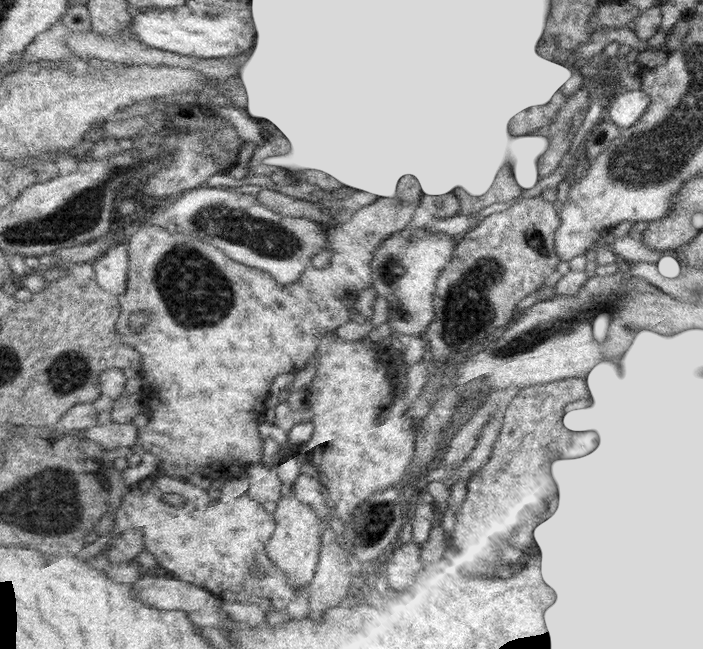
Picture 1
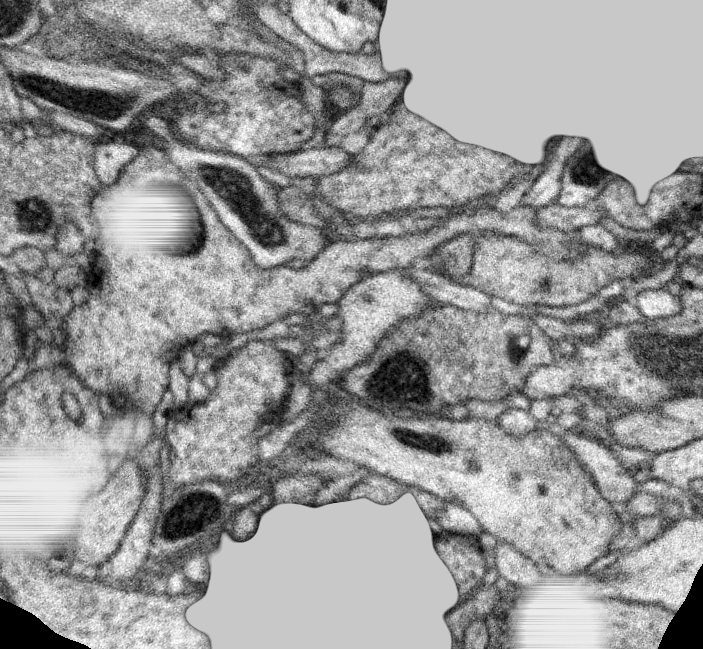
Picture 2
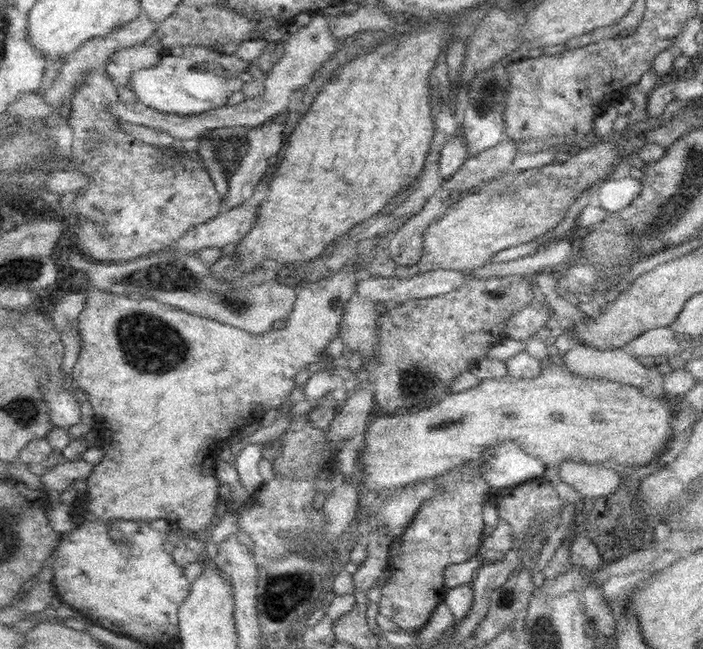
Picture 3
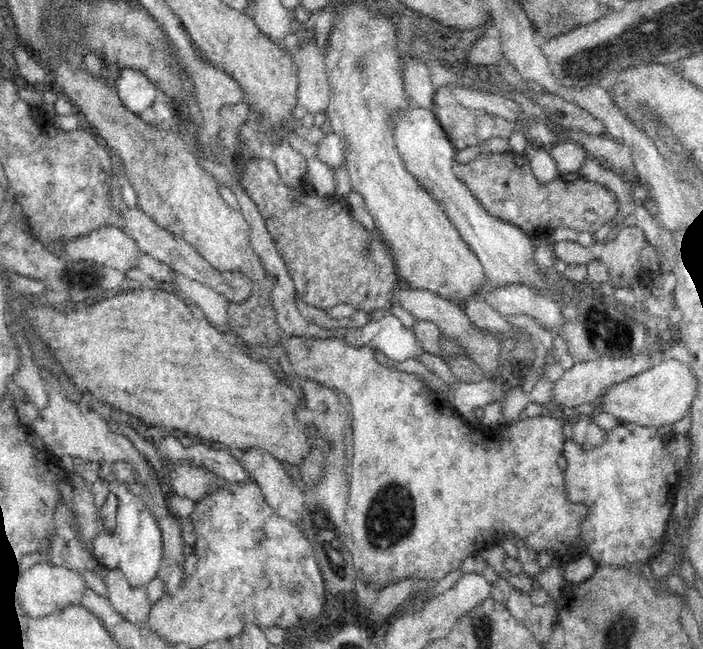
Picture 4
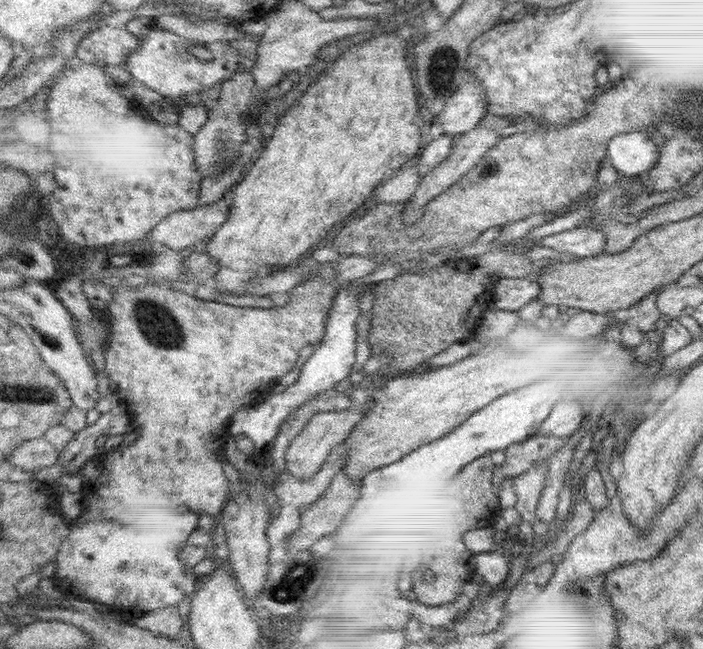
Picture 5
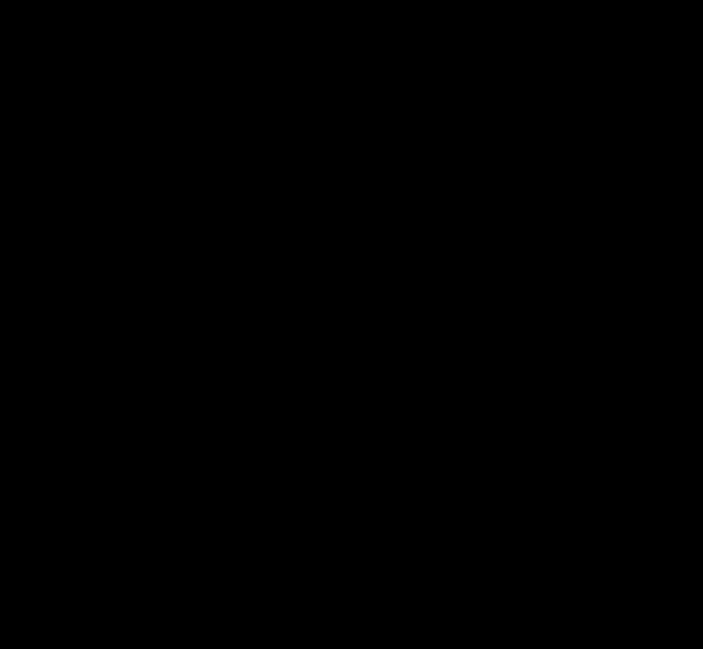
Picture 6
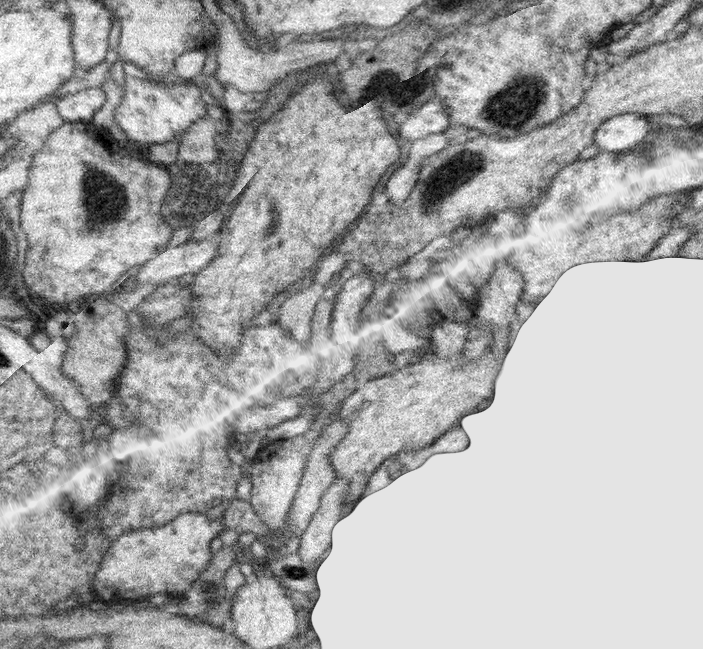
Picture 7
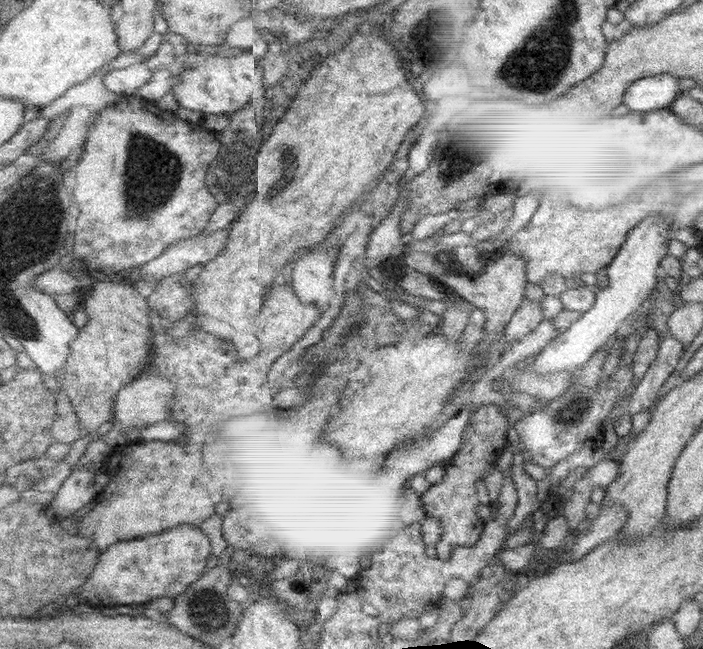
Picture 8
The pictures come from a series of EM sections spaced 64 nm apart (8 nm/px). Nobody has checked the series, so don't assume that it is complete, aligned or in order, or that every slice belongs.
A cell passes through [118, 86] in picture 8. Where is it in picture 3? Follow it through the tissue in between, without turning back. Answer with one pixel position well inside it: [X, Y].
[122, 68]

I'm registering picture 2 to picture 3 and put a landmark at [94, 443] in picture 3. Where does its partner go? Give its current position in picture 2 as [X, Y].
[83, 279]

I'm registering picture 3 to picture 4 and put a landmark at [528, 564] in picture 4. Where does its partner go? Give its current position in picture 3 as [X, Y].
[71, 467]

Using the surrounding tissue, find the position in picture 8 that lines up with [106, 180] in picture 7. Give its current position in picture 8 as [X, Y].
[157, 149]

